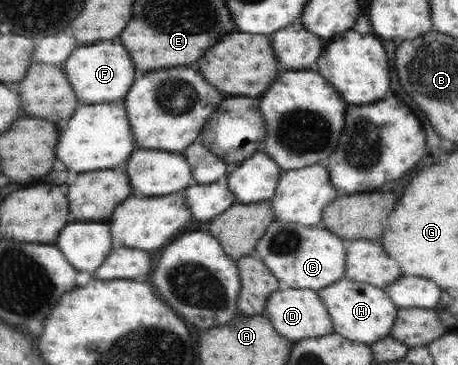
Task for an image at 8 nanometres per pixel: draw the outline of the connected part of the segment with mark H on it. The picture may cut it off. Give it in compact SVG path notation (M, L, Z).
M338 278L332 285L315 291L332 324L332 331L344 339L369 345L389 335L396 308L382 288Z

